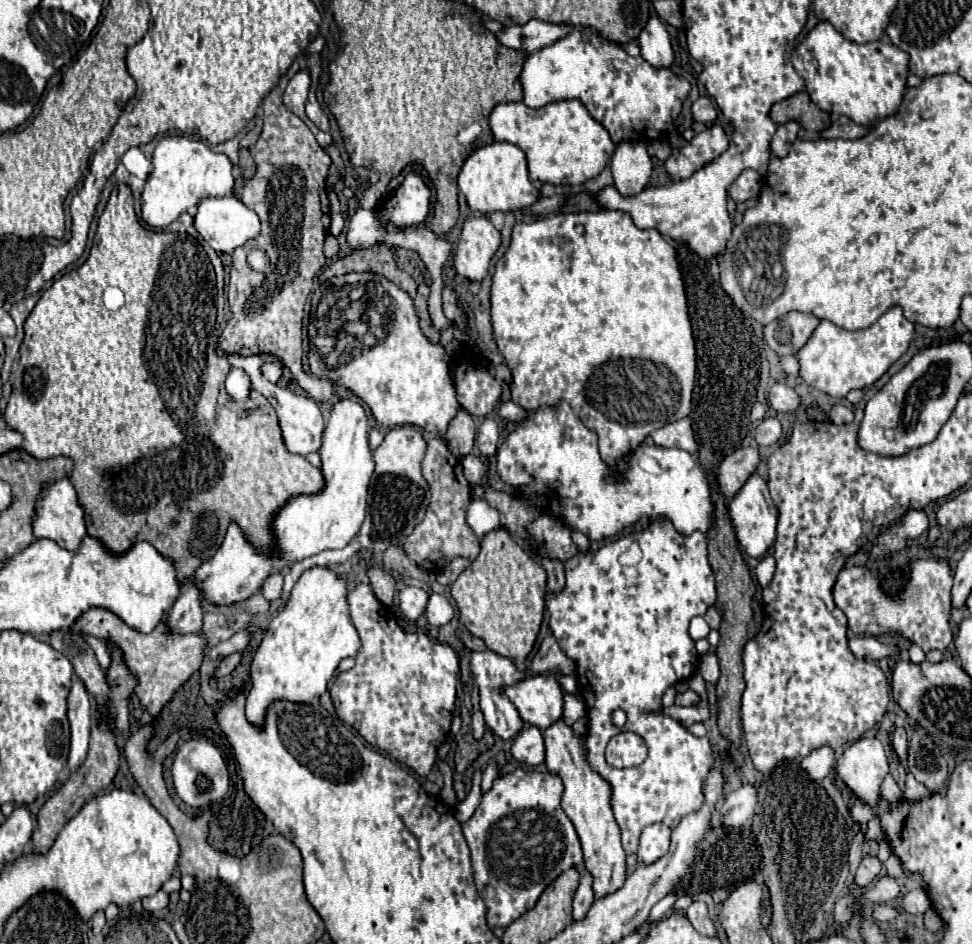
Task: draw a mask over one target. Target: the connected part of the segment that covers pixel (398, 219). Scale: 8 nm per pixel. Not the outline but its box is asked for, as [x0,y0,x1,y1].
[380,174,430,226]

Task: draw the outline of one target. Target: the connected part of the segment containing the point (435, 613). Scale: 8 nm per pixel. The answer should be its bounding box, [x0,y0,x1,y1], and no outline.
[426,594,454,628]

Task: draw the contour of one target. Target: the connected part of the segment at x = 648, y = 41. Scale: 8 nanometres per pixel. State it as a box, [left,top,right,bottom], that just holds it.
[638,16,674,68]

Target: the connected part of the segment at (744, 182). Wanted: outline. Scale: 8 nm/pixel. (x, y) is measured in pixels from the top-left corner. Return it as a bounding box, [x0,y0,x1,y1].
[728,170,762,202]

